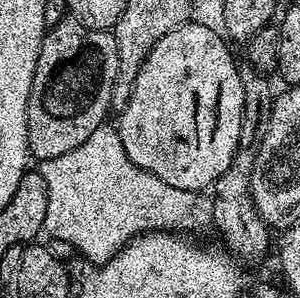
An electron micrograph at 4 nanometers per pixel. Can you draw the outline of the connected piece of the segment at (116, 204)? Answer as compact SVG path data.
M109 124L95 128L95 132L91 132L83 144L79 144L79 148L63 152L63 156L44 159L40 163L39 172L43 180L47 180L44 233L74 246L78 250L76 253L89 264L103 264L111 260L132 238L137 238L140 234L201 230L213 221L213 198L208 193L174 188L172 184L159 180L159 176L139 168L139 164L127 156L123 140Z

